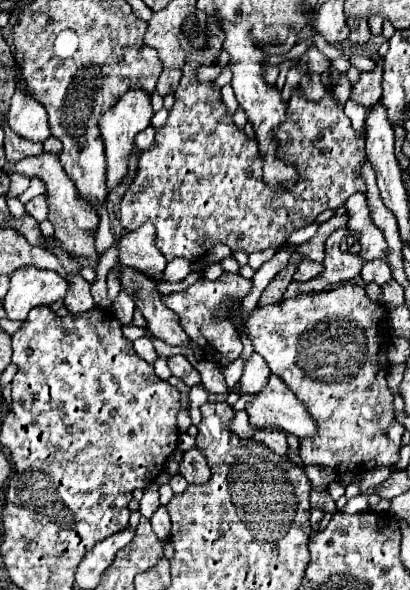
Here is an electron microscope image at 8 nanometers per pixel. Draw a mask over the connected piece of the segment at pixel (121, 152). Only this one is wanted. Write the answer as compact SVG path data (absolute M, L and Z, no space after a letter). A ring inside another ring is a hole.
M130 88L108 112L104 112L104 116L100 118L100 136L104 142L104 152L106 152L106 184L108 190L112 190L114 186L118 186L122 182L122 178L126 176L126 166L128 166L128 158L132 154L132 146L134 146L134 138L138 132L142 132L144 128L150 126L150 118L154 116L154 110L150 106L150 96L142 90L142 88Z

